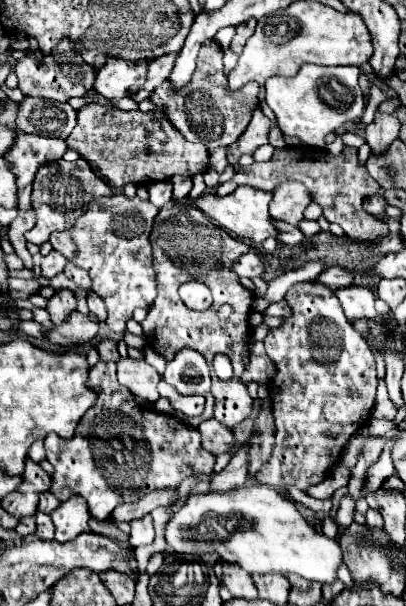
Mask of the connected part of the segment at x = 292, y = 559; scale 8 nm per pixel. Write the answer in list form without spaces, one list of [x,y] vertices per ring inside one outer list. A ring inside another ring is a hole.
[[[248,485],[226,493],[194,493],[166,523],[166,543],[170,553],[180,555],[218,555],[222,561],[236,563],[248,573],[296,573],[308,581],[332,583],[342,561],[342,551],[336,539],[328,539],[308,525],[294,503],[268,485]]]

